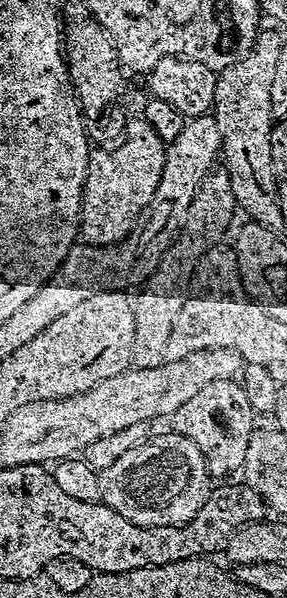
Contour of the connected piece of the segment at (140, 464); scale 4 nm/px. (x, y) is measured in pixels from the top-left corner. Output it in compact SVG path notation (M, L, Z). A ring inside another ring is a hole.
M165 432L165 436L153 435L142 446L126 450L118 462L99 472L100 500L138 526L182 526L190 522L214 487L202 450L190 438Z

